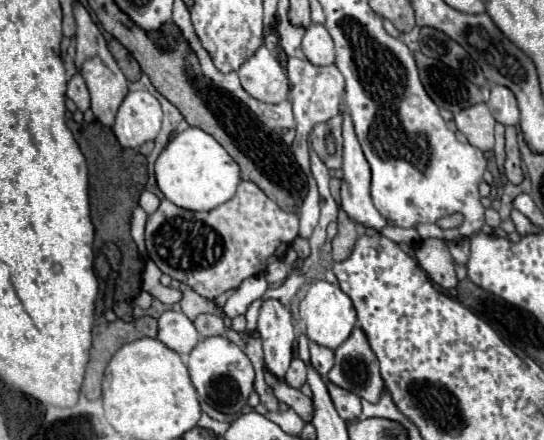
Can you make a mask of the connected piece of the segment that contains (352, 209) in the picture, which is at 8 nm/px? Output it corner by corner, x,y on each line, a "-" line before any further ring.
341,112
343,114
343,180
341,180
341,208
347,212
347,216
351,220
355,220
361,226
373,226
377,230
383,230
387,226
387,220
377,212
377,208
371,202
371,194
369,194
369,182
371,182
371,170
369,170
369,162
363,156
363,150
359,146
359,140
355,136
353,130
353,122
349,112

